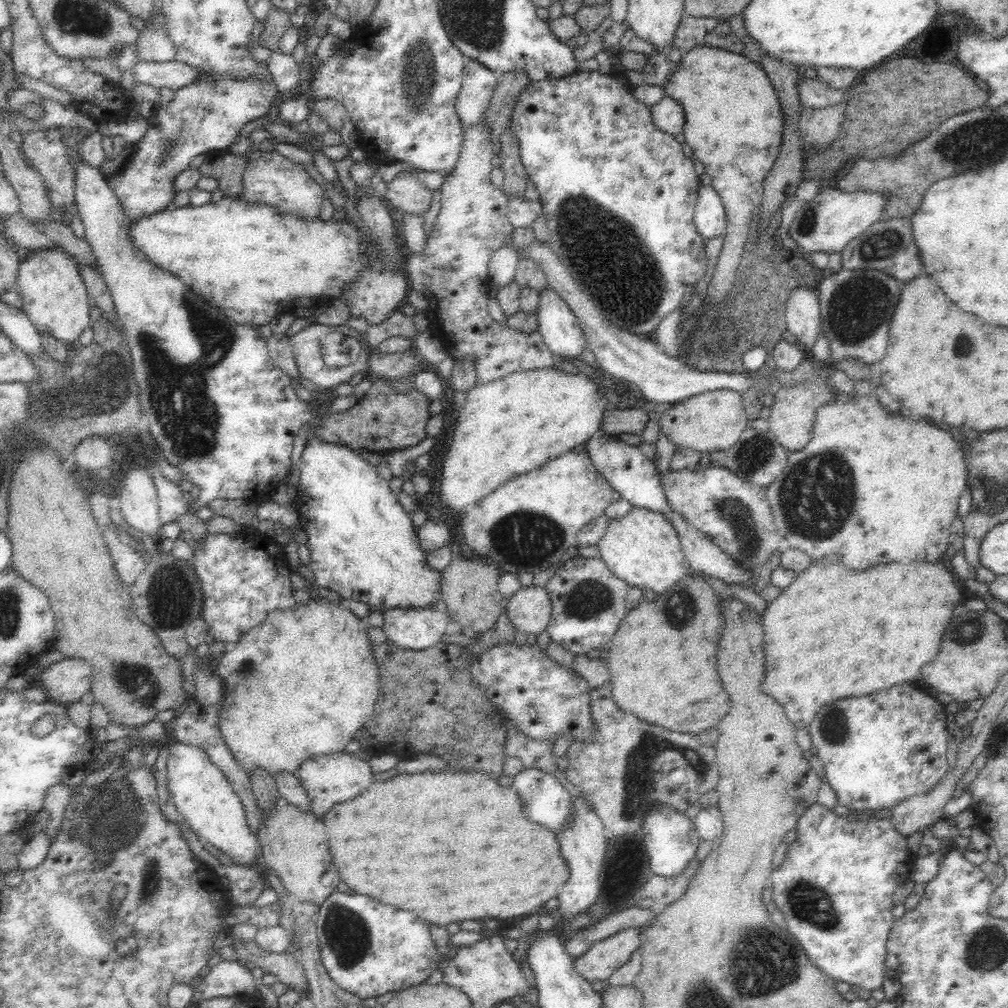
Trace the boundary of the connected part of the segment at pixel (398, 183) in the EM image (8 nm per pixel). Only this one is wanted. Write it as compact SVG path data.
M398 172L387 184L385 197L394 210L423 214L430 208L432 191L410 172Z

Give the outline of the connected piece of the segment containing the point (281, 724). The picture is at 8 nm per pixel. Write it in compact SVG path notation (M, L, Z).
M313 595L306 606L296 605L288 611L280 611L267 616L258 627L252 628L240 637L240 640L229 647L216 666L214 673L220 677L222 683L222 702L218 705L218 729L229 752L234 756L236 763L242 767L247 776L252 776L256 770L264 770L269 776L276 778L283 774L296 776L300 766L316 756L328 756L345 752L346 746L355 738L356 733L364 727L374 714L376 699L379 695L378 665L372 656L371 641L366 633L368 624L357 615L354 615L346 603L329 602Z

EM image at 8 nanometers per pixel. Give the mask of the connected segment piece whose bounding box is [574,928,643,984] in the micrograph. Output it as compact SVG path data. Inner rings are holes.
M637 928L617 932L592 944L582 956L574 958L574 968L590 984L606 982L619 966L628 962L634 950L641 946L642 939Z

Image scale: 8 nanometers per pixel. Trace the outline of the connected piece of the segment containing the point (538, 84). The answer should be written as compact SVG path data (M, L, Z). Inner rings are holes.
M578 71L564 78L530 81L530 84L524 86L524 90L518 94L518 100L512 108L512 116L508 120L507 130L510 130L512 135L516 135L520 161L522 161L526 176L529 181L534 183L534 188L539 194L540 206L538 208L548 230L550 230L548 241L550 249L567 269L570 277L575 281L576 287L590 298L590 301L603 313L604 317L614 326L638 335L652 332L660 326L659 324L666 316L670 316L674 310L677 310L688 287L696 288L698 286L701 289L701 280L706 276L710 267L708 267L705 240L698 233L694 222L697 194L701 187L699 176L687 156L685 145L678 143L673 134L662 132L654 127L654 123L650 119L650 107L636 101L632 90L634 87L626 81L623 75L618 77L603 75L598 71Z

